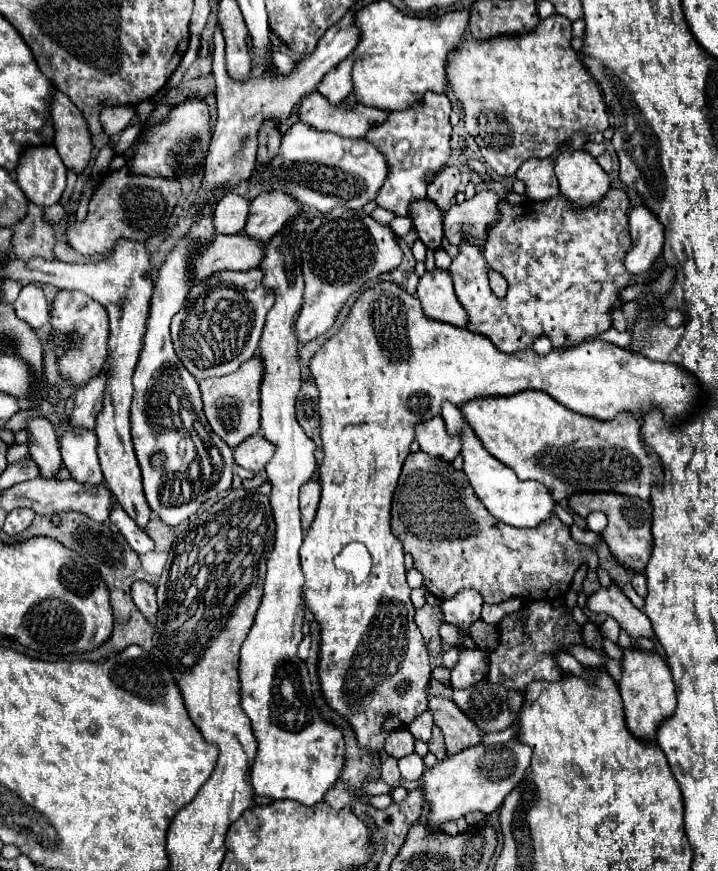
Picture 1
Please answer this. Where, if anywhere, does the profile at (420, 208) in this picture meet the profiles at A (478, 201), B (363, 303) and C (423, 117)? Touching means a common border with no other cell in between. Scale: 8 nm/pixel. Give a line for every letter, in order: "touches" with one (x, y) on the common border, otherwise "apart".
A: touches (442, 223)
B: apart
C: touches (414, 200)

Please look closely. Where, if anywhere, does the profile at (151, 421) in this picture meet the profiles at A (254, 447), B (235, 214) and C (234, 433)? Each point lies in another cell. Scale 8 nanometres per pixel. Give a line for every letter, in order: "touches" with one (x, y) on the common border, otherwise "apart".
A: touches (233, 457)
B: touches (212, 220)
C: touches (208, 422)

